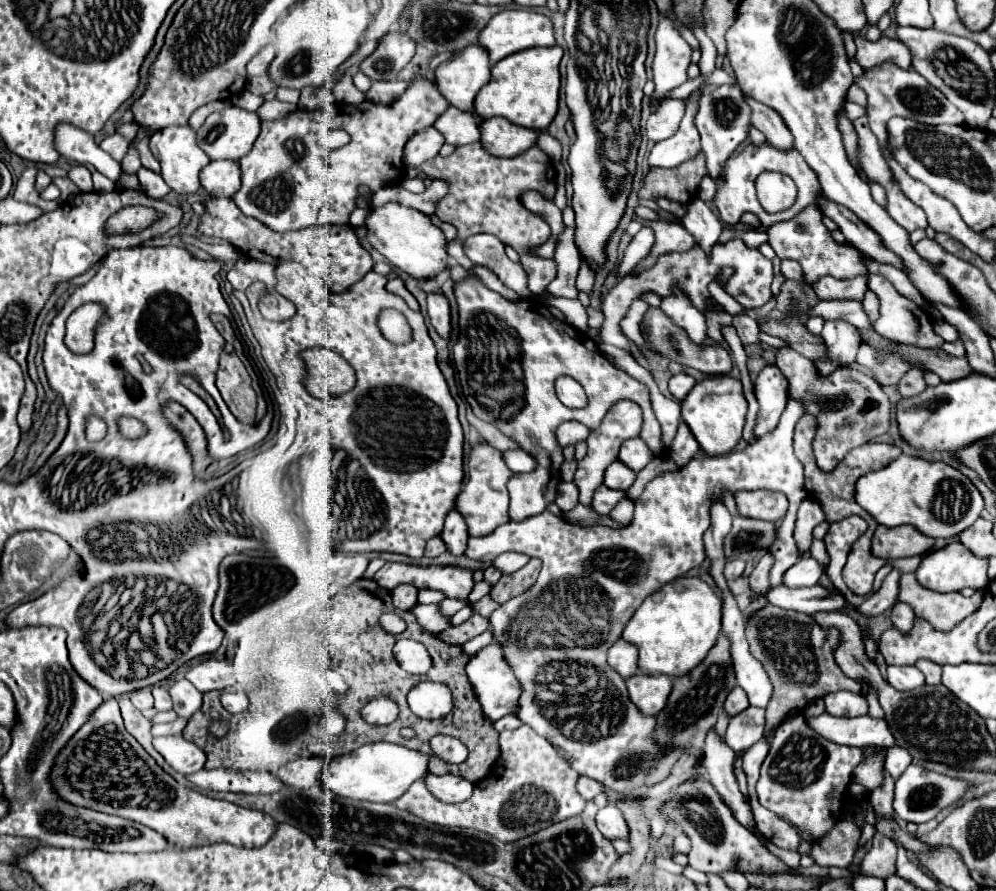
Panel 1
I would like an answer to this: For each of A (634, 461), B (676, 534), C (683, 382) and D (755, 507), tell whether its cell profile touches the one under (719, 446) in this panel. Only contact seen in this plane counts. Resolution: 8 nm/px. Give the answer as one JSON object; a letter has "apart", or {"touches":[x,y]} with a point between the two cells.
{"A":"apart","B":{"touches":[720,455]},"C":{"touches":[689,391]},"D":"apart"}

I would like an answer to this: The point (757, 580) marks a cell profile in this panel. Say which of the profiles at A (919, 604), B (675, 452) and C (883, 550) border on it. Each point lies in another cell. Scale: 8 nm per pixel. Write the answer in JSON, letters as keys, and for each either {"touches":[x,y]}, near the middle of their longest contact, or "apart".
{"A":"apart","B":"apart","C":"apart"}

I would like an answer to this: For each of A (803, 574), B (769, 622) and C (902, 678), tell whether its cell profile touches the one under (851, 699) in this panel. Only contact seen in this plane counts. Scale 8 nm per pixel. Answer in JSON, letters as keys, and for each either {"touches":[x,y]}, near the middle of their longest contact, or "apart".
{"A":"apart","B":{"touches":[844,690]},"C":"apart"}

